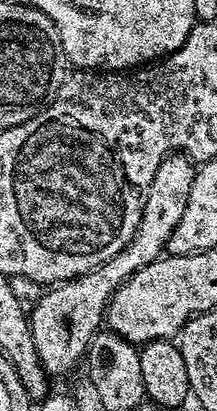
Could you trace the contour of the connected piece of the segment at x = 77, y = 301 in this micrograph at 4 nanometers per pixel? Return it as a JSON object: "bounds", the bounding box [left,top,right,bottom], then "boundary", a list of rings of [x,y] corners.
{"bounds":[30,153,197,377],"boundary":[[[171,153],[164,157],[153,180],[150,181],[148,190],[144,192],[144,206],[140,208],[140,220],[132,240],[119,251],[110,261],[98,265],[94,270],[79,275],[76,279],[67,279],[65,283],[49,286],[41,294],[40,298],[30,307],[30,324],[32,336],[34,337],[34,349],[38,349],[38,357],[44,366],[44,372],[49,377],[64,375],[76,362],[85,358],[88,343],[97,331],[101,330],[102,320],[105,318],[108,300],[112,298],[113,292],[117,290],[138,269],[150,265],[156,259],[165,254],[168,239],[172,235],[178,221],[182,219],[182,213],[186,213],[186,205],[190,201],[190,185],[194,185],[197,164],[183,153]]]}

